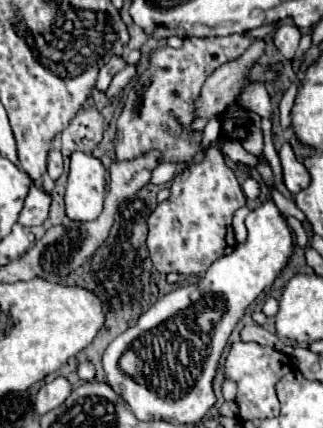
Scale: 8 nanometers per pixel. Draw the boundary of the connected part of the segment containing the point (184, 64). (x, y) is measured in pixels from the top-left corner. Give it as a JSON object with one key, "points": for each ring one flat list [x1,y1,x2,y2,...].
{"points":[[232,34,224,38,196,38,190,36,180,48,160,46,150,52,148,68,138,76,136,86,128,92,124,108,116,122,116,160,134,160,146,152,158,150,160,162,188,164,202,152,202,132,192,130,196,118,196,100,200,96,204,80,224,62,240,56,252,38,248,34]]}

